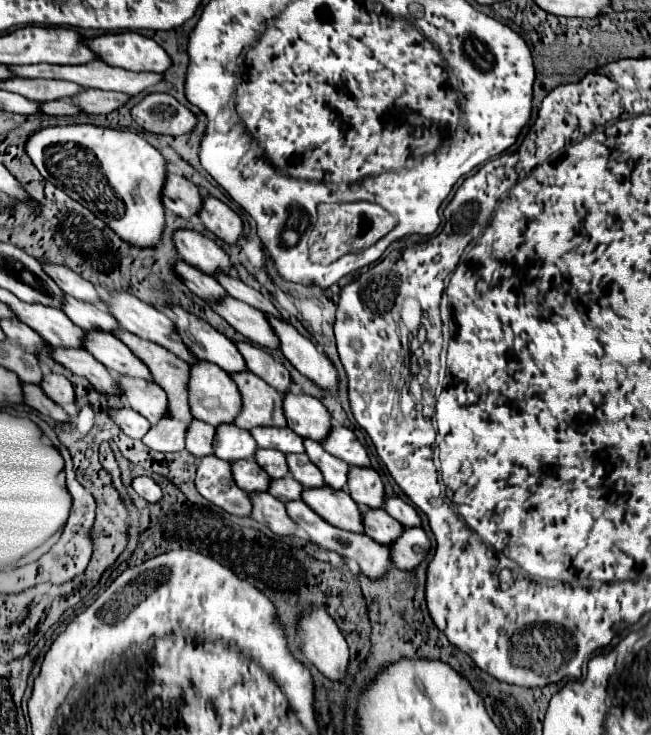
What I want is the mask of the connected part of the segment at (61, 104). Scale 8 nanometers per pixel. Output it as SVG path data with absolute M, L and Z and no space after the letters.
M67 100L43 102L43 104L39 104L39 110L41 110L43 114L51 114L51 116L63 116L63 114L73 116L73 114L79 114L79 112L77 112L77 108L75 108L73 104L69 104Z

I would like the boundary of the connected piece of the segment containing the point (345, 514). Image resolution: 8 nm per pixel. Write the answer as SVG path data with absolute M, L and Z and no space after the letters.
M323 484L319 488L305 488L301 498L329 524L349 532L363 532L361 510L345 490L335 490L329 484Z

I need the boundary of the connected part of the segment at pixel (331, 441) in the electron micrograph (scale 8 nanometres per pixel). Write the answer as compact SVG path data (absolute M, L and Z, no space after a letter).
M331 426L329 434L321 440L321 446L329 454L345 460L349 466L369 466L365 448L357 440L357 436L345 426Z

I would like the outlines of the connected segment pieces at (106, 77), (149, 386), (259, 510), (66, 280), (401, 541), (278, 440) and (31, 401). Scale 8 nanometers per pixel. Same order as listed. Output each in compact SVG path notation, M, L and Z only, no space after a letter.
M87 62L87 64L69 64L69 66L55 66L55 64L33 64L33 66L9 66L9 70L13 70L11 74L21 76L21 78L55 78L55 80L67 80L67 82L75 82L79 86L87 86L87 88L99 88L99 90L113 90L113 92L123 92L123 94L139 94L145 88L157 84L163 74L137 74L137 72L129 72L129 70L121 70L121 68L111 68L105 66L103 62Z
M117 374L117 386L121 390L123 400L143 414L151 424L157 424L157 418L165 414L165 392L143 378L129 378L125 374Z
M249 492L251 500L251 518L269 526L275 534L289 534L295 530L293 520L287 516L285 506L267 492Z
M41 262L45 274L69 296L85 300L85 302L93 302L95 306L101 306L101 300L93 288L93 284L89 280L85 280L81 274L77 274L75 270L71 270L69 266L63 264L53 264L53 262Z
M407 526L401 536L389 544L389 556L395 568L413 570L429 550L429 538L421 528Z
M257 426L251 430L255 442L259 448L275 448L283 454L289 452L303 452L303 438L293 434L289 428L277 428L277 426Z
M21 384L21 390L23 390L23 404L41 412L43 416L51 416L53 420L59 420L59 422L69 422L71 418L67 416L67 412L57 406L53 400L49 400L45 396L45 392L37 386L37 384Z

